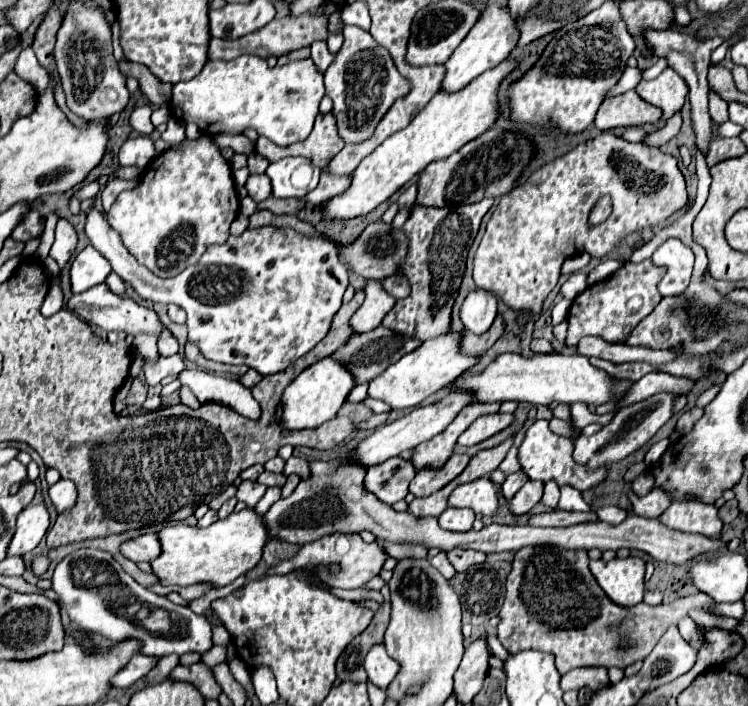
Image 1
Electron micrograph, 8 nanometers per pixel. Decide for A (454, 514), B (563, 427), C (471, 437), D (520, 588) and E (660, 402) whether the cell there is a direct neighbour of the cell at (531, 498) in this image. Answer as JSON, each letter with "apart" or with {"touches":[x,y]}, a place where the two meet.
{"A":"apart","B":"apart","C":"apart","D":"apart","E":"apart"}

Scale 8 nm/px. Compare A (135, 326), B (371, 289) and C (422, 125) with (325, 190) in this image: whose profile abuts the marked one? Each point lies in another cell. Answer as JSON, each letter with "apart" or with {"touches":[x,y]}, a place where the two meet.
{"A":"apart","B":"apart","C":{"touches":[340,193]}}

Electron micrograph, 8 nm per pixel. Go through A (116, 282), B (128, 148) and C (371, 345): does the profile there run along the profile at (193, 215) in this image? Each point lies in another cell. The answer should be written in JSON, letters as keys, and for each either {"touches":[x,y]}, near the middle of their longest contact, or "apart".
{"A":"apart","B":{"touches":[149,162]},"C":"apart"}

